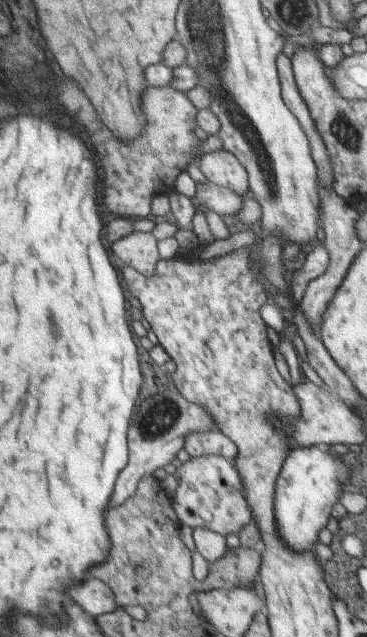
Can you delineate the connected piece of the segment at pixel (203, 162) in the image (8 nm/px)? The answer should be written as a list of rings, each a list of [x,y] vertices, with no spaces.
[[[222,148],[202,154],[196,166],[208,183],[230,188],[238,196],[244,196],[248,190],[247,175],[242,164]]]

